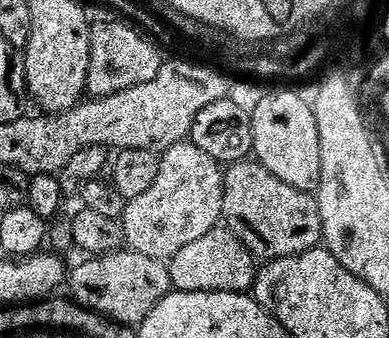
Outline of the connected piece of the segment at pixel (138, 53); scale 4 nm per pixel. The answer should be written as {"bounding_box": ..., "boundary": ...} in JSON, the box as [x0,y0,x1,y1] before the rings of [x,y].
{"bounding_box":[86,20,163,98],"boundary":[[[104,20],[92,23],[91,56],[87,72],[86,91],[92,97],[106,98],[115,96],[115,92],[123,92],[127,88],[135,88],[135,84],[147,84],[147,80],[155,80],[163,65],[161,50],[152,42],[152,37],[144,38],[133,34],[122,22],[113,23]]]}

